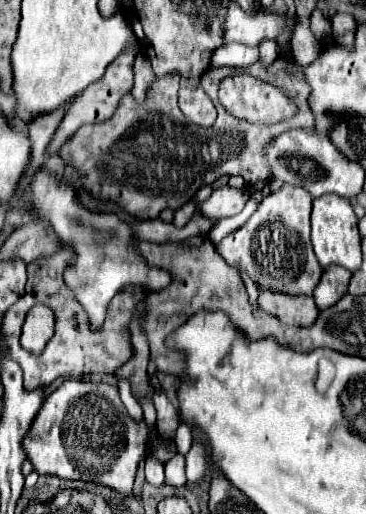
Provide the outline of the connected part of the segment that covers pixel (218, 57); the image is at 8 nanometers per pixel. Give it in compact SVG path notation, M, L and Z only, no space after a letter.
M224 44L220 46L210 60L210 68L216 66L236 66L236 68L244 68L244 64L254 64L258 58L258 48L256 46L248 46L248 44Z

